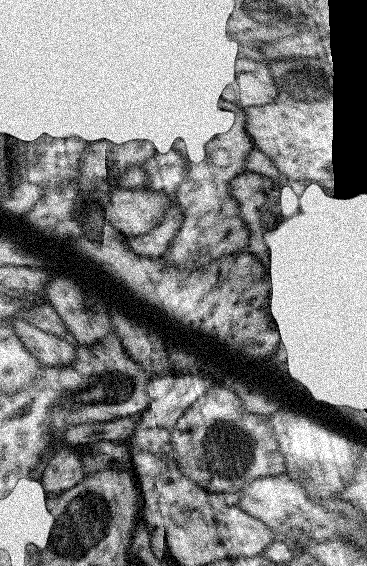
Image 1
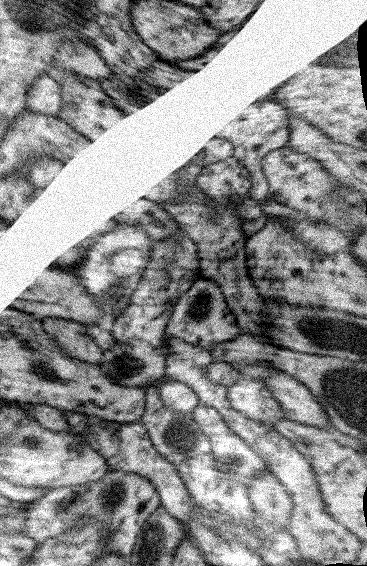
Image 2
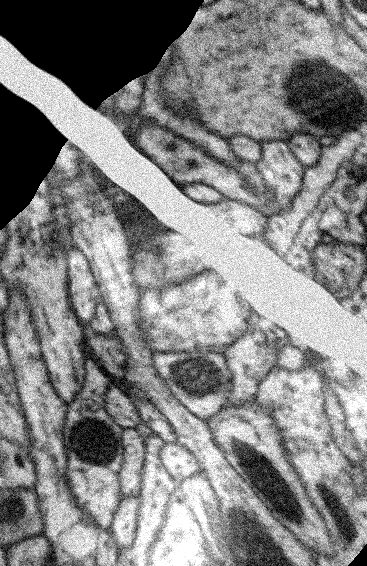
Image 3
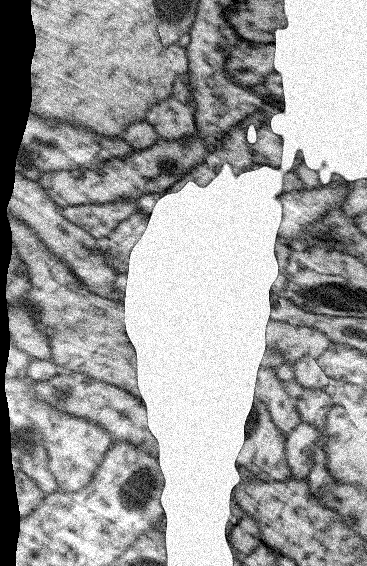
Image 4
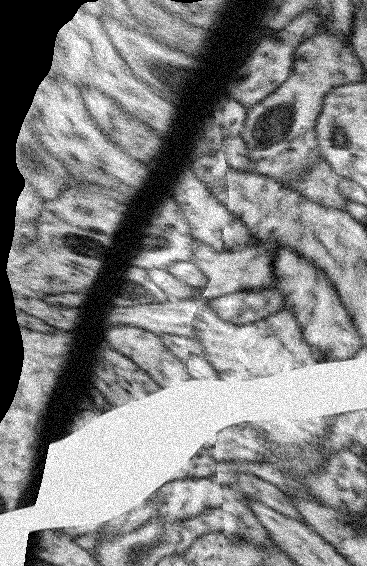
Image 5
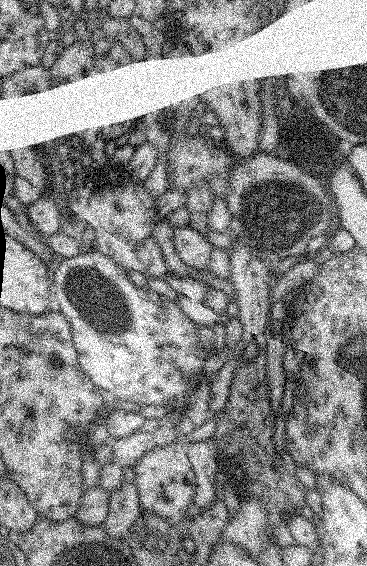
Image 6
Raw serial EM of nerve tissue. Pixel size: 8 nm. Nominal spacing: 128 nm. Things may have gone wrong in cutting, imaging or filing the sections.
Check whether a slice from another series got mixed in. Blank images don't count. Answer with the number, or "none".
6

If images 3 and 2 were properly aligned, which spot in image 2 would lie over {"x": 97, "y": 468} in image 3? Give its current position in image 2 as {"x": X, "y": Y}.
{"x": 199, "y": 456}

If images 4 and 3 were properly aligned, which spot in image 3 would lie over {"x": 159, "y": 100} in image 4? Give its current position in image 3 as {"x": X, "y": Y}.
{"x": 278, "y": 133}

